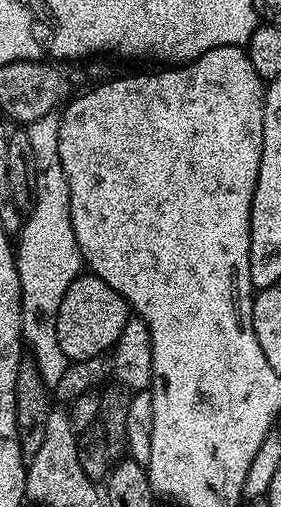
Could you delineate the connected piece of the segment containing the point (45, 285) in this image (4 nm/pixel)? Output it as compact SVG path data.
M51 114L32 121L25 129L32 144L35 158L34 211L25 217L19 240L16 244L18 277L22 291L22 339L34 350L35 364L41 370L44 382L57 386L60 374L68 363L56 336L57 311L68 286L83 271L82 251L72 230L70 213L70 187L60 162L60 138L57 115Z

